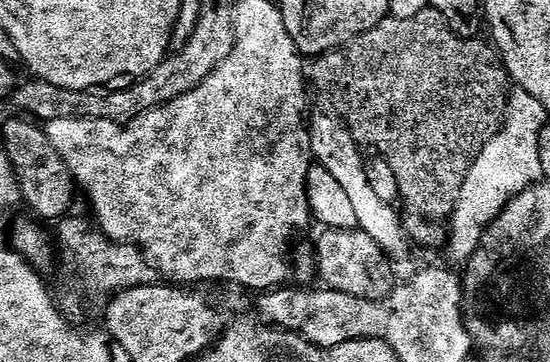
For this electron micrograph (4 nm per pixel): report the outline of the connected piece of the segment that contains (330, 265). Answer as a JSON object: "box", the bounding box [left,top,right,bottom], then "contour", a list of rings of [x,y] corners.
{"box":[315,229,395,300],"contour":[[[322,229],[317,238],[317,250],[315,249],[315,274],[322,278],[324,285],[335,292],[343,292],[347,296],[355,296],[359,300],[379,300],[386,298],[395,285],[395,275],[391,269],[391,263],[384,252],[377,247],[375,240],[367,236],[359,229],[333,230]]]}

